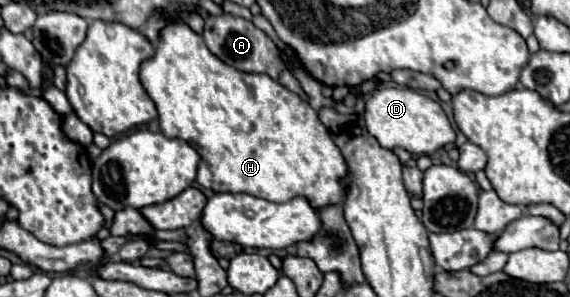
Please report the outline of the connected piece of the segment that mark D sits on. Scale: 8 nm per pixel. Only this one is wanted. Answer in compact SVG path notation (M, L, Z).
M392 87L376 91L364 107L362 123L372 137L386 149L402 147L412 155L430 155L442 149L446 143L456 141L456 133L448 121L444 109L430 97L416 93L408 87Z

